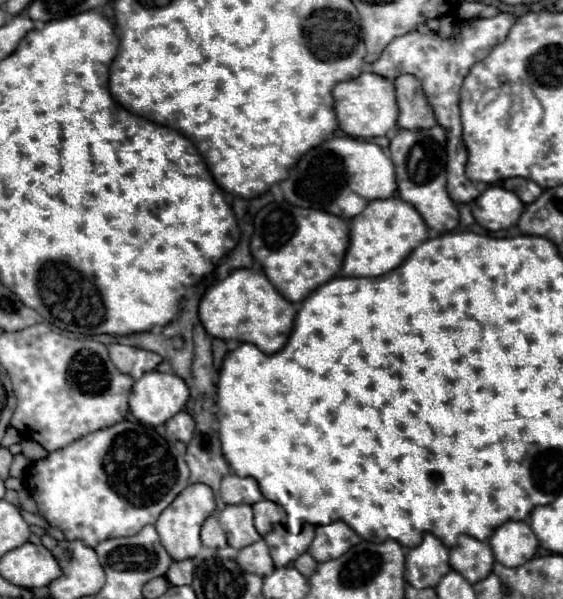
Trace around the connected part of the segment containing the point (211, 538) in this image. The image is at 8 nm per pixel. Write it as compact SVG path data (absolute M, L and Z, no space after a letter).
M211 514L203 528L201 528L201 542L207 546L207 548L225 548L227 546L227 538L225 538L225 532L221 530L219 526L219 520L215 514Z

